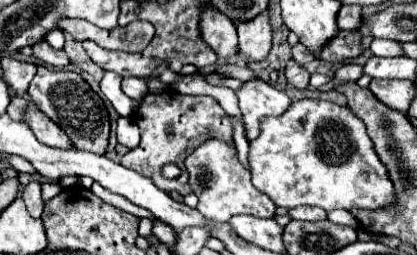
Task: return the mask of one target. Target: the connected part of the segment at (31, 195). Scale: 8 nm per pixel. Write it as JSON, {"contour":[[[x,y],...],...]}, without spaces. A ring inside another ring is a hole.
{"contour":[[[31,181],[25,189],[23,189],[23,199],[25,199],[25,205],[27,205],[27,211],[31,217],[41,217],[43,213],[43,207],[45,207],[45,201],[41,197],[41,183],[39,181]]]}

